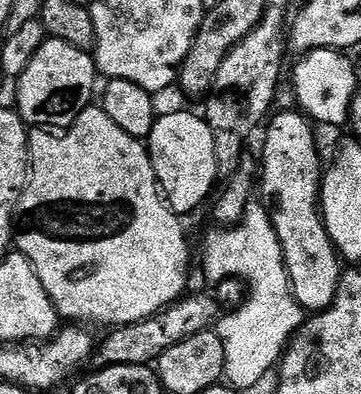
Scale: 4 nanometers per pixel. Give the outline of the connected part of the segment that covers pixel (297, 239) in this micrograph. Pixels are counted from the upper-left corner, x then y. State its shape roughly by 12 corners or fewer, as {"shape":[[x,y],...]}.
{"shape":[[302,113],[266,123],[262,201],[304,311],[337,296],[319,159]]}

